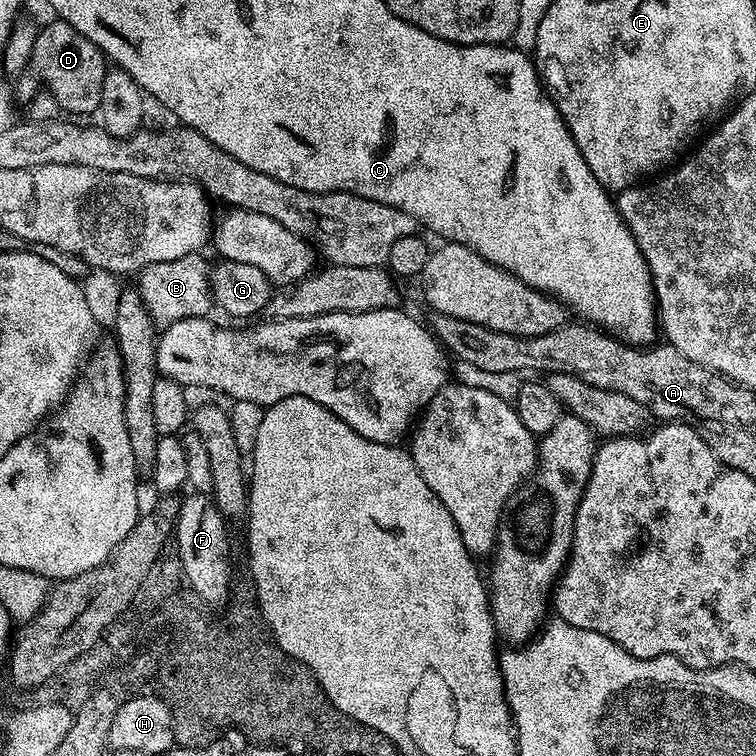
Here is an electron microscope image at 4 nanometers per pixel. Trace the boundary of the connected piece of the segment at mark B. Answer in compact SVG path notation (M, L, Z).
M193 254L174 258L174 262L154 262L140 269L138 291L146 310L152 315L152 321L157 326L167 326L182 318L207 317L208 311L213 311L210 264L202 257L203 255Z

